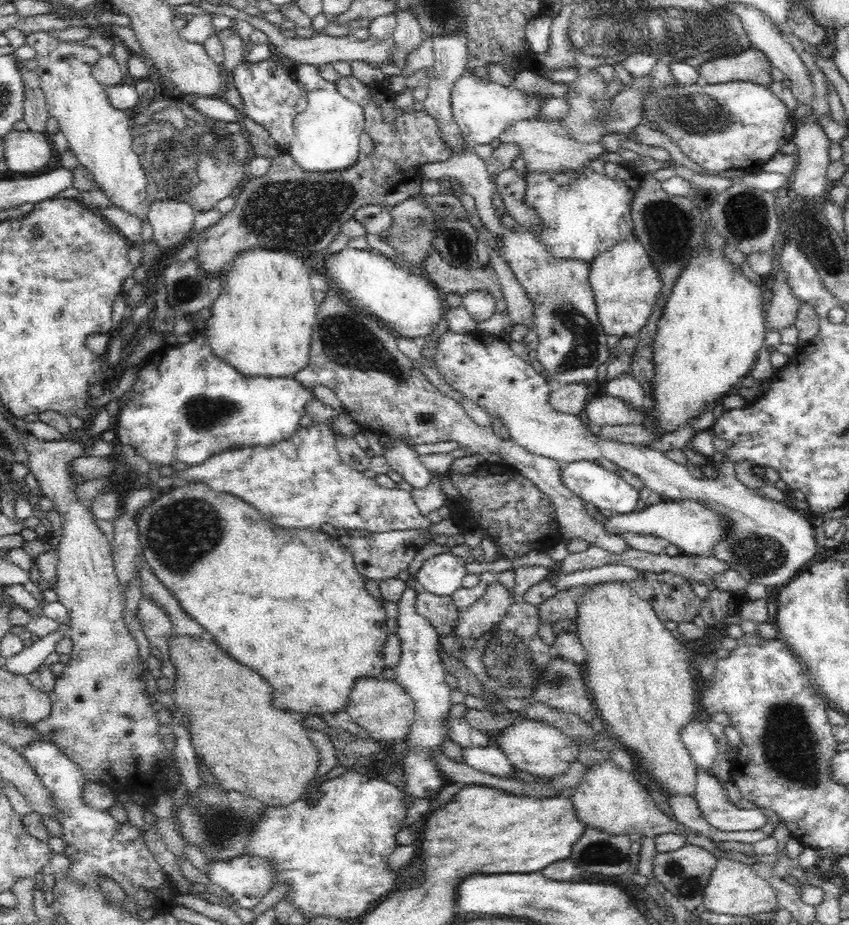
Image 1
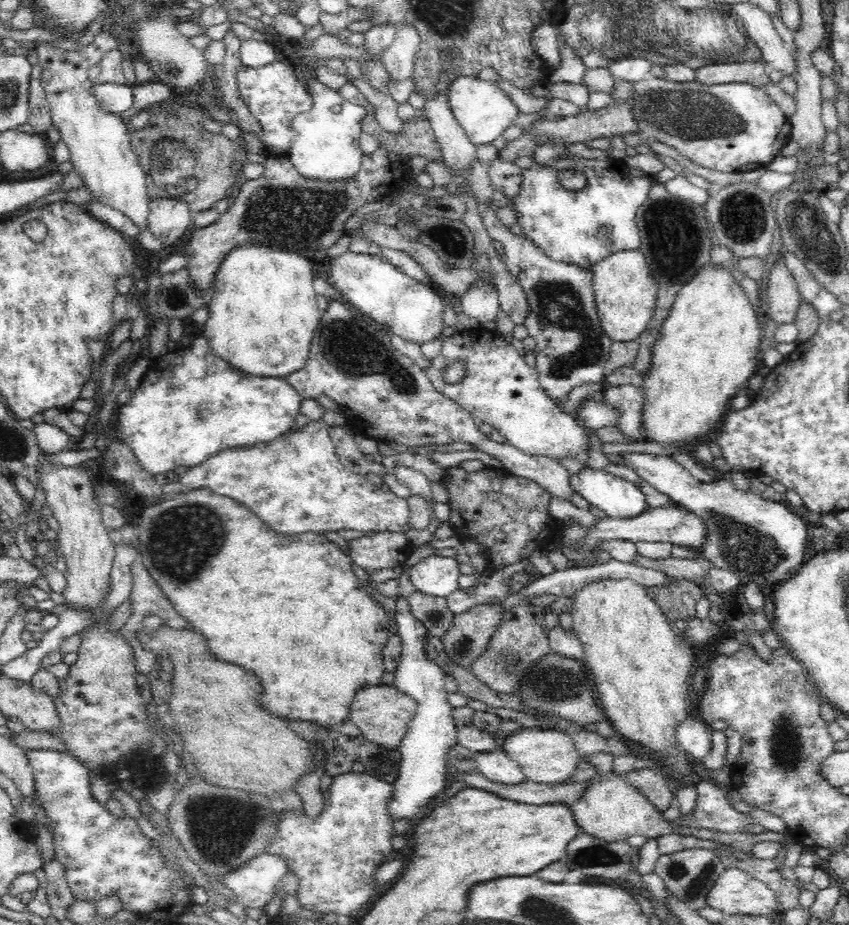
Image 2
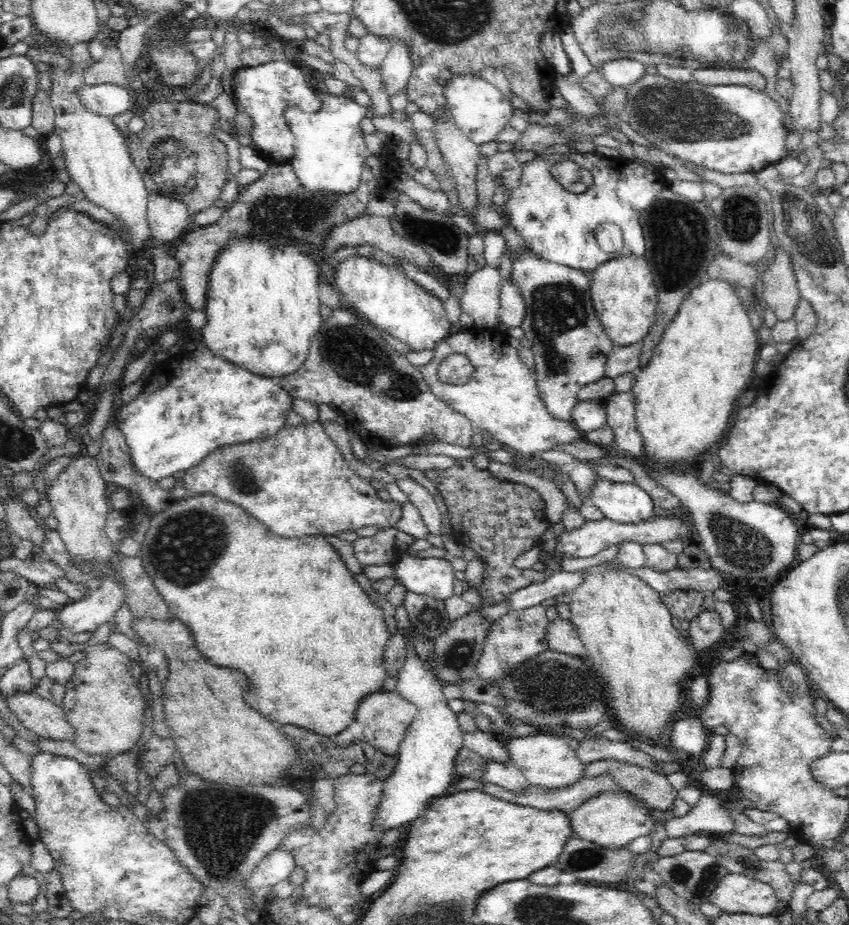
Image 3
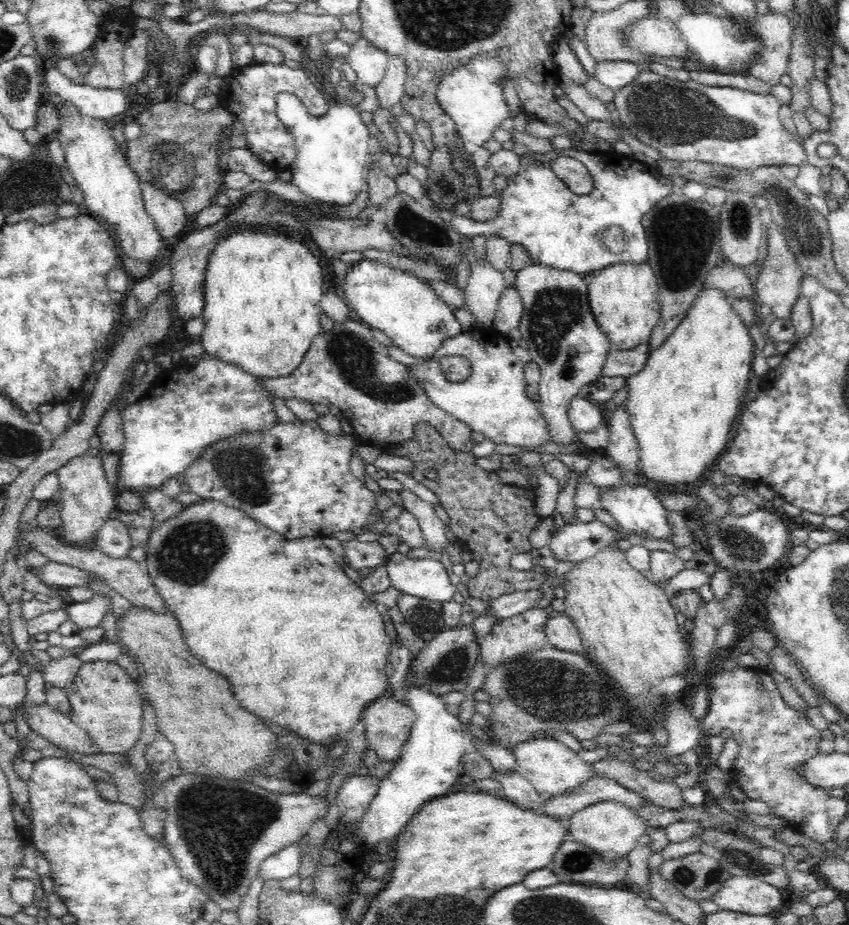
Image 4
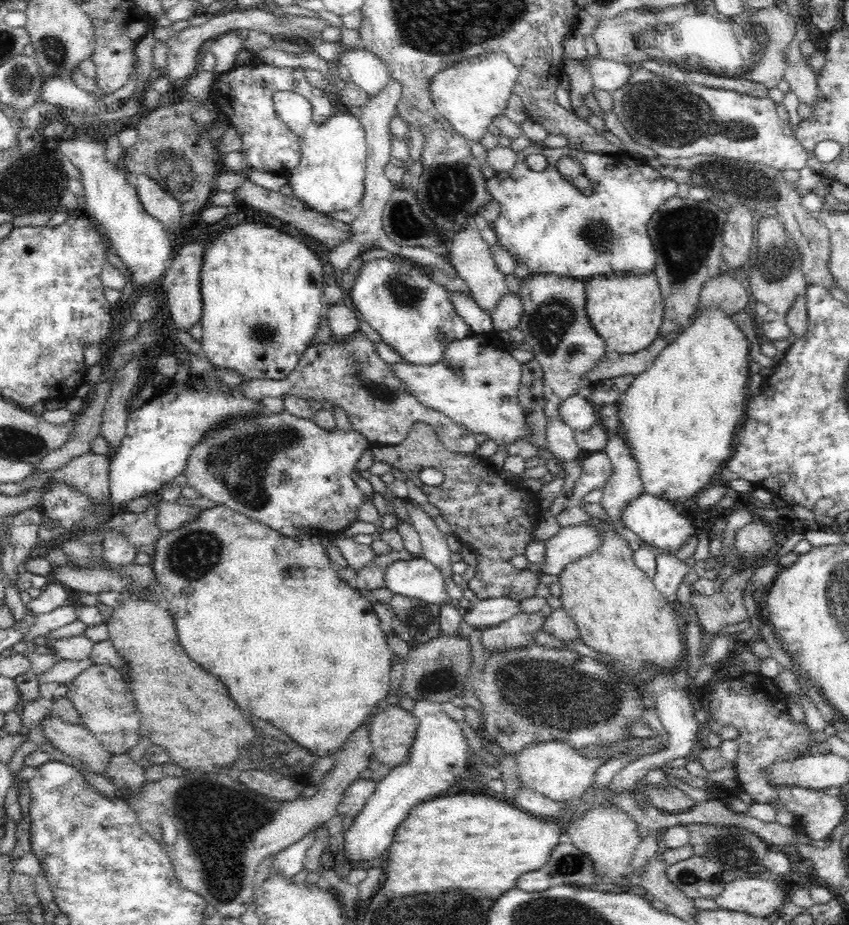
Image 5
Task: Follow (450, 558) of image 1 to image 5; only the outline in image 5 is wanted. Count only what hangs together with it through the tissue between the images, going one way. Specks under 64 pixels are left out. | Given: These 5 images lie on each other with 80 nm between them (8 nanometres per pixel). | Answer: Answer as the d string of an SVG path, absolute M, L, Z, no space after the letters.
M414 556L411 560L396 560L388 566L384 579L384 587L394 594L440 606L451 602L444 584L439 569L421 556Z

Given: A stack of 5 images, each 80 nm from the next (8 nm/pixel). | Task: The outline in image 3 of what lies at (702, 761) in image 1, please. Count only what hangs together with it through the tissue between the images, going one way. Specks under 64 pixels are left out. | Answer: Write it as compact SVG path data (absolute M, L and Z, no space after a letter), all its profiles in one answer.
M682 716L672 722L669 740L675 750L684 750L691 756L701 758L709 748L709 735L699 718Z

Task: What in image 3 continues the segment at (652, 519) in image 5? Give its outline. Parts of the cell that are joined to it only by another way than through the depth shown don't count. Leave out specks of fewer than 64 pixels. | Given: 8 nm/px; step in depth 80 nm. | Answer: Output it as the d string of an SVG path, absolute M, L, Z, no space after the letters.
M596 478L590 498L604 516L618 523L639 523L655 517L654 504L650 496L634 483L612 482L610 479Z

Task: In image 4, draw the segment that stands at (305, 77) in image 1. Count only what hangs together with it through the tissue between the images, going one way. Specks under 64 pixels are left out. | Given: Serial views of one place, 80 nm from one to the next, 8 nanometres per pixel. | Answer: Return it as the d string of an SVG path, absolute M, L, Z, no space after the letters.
M280 94L276 97L276 115L289 128L299 148L297 157L289 166L292 183L314 201L344 206L352 202L365 185L371 147L368 127L357 107L360 106L347 100L334 102L321 117L316 117L296 95Z

